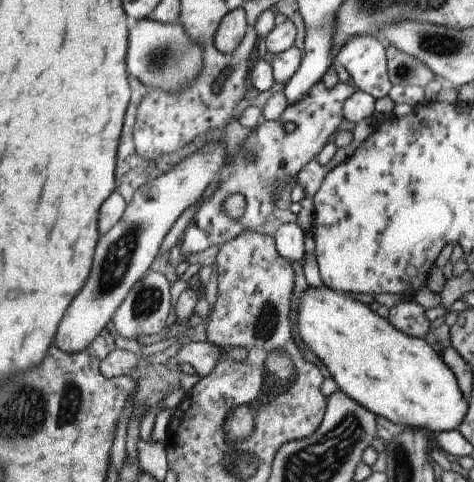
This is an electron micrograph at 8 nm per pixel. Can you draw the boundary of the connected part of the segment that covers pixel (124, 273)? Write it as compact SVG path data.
M208 141L203 147L181 159L171 169L147 180L134 191L132 198L125 203L125 209L120 220L106 234L98 237L88 278L70 301L68 312L59 320L54 344L62 352L72 354L81 351L90 344L98 332L105 328L106 323L119 307L134 282L139 281L148 272L150 262L157 255L161 242L166 233L173 227L175 220L184 210L194 205L203 196L205 188L214 182L226 158L225 141Z

